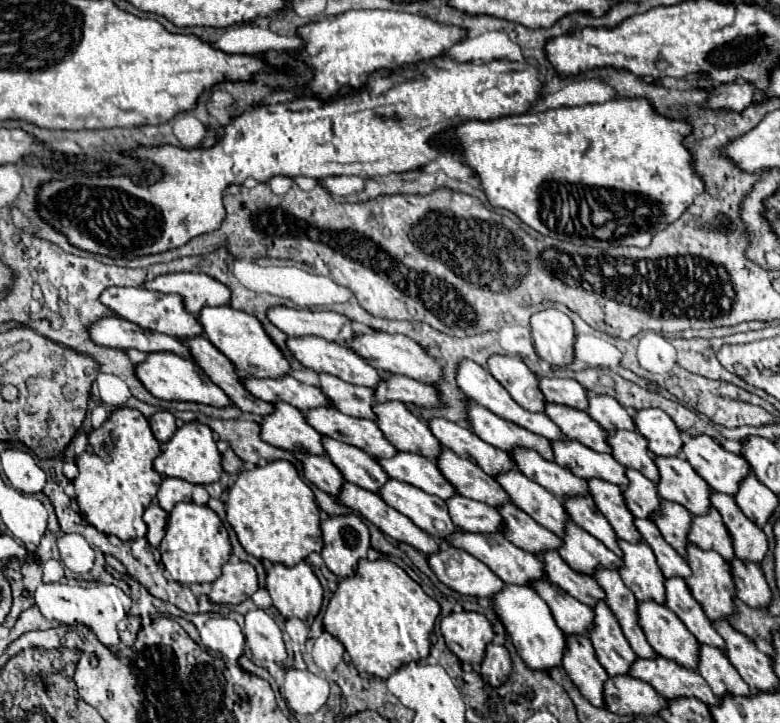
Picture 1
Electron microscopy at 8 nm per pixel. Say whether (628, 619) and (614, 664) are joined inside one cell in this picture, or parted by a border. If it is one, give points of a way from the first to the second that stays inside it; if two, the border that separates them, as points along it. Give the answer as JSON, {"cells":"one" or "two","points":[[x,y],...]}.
{"cells":"two","points":[[605,600],[606,605],[610,607],[614,617],[618,620],[620,629],[622,629],[627,642],[630,643],[632,651],[639,658]]}

